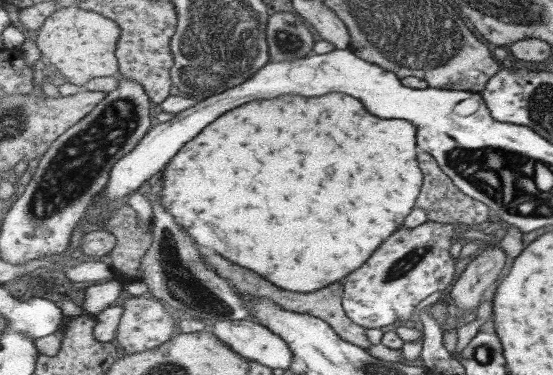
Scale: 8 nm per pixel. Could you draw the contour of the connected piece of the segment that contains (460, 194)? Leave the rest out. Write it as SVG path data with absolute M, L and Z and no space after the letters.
M419 149L418 159L420 167L424 172L424 186L417 199L416 206L428 210L428 220L440 223L457 224L481 224L489 218L493 212L488 204L477 200L468 194L465 194L454 182L450 176L445 174L444 169L440 167L436 158L431 156L423 149Z

